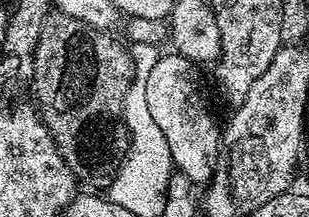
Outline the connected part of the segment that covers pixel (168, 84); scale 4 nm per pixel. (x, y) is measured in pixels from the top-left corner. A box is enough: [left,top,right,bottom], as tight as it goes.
[143,52,221,184]

